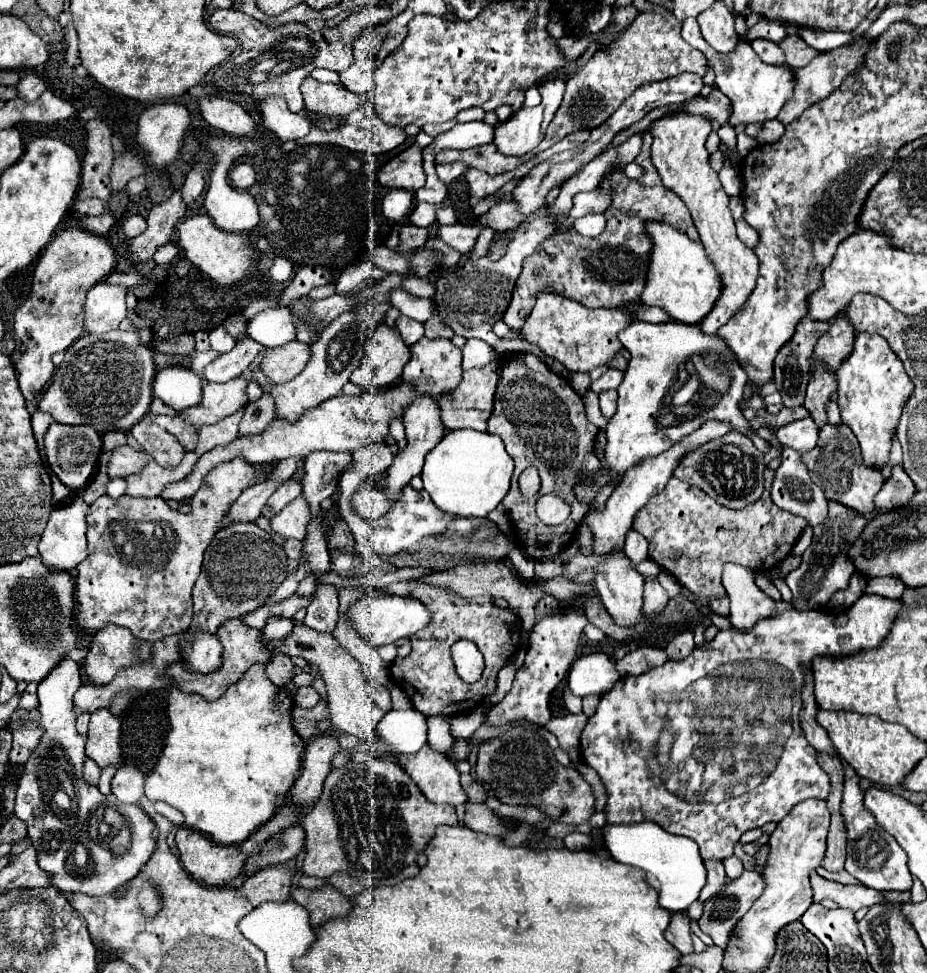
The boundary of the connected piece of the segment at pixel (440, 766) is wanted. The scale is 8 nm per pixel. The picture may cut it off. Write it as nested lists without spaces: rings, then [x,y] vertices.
[[[424,746],[418,754],[402,754],[398,762],[428,800],[452,806],[468,804],[468,796],[460,784],[460,772],[440,752]]]

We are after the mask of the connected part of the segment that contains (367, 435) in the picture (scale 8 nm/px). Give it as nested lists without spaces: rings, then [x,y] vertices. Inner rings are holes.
[[[404,382],[398,386],[386,390],[386,392],[366,392],[364,396],[334,396],[326,402],[322,402],[316,408],[306,410],[296,422],[290,422],[286,418],[274,418],[260,434],[252,436],[238,436],[232,442],[218,446],[216,450],[210,450],[200,456],[196,462],[192,474],[172,486],[166,486],[166,490],[160,494],[164,500],[188,500],[192,498],[198,488],[204,484],[206,474],[222,464],[230,462],[236,456],[244,458],[252,466],[262,466],[266,462],[280,462],[290,456],[306,456],[316,450],[332,450],[332,452],[344,452],[344,450],[358,450],[364,444],[382,442],[388,434],[388,422],[392,416],[404,416],[406,406],[416,398],[412,388]]]

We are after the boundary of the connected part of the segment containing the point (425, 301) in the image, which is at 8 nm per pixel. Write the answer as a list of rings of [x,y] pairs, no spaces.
[[[394,290],[390,296],[390,302],[394,308],[400,310],[400,314],[418,322],[426,322],[434,312],[434,302],[430,298],[412,296],[406,290]]]

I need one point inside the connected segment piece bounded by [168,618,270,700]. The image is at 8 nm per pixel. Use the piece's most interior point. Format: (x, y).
(241, 647)

